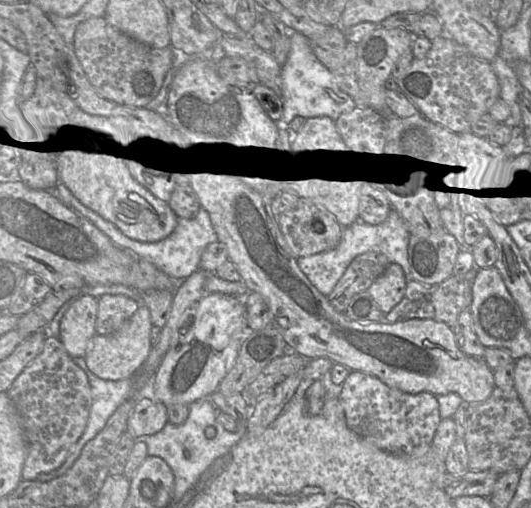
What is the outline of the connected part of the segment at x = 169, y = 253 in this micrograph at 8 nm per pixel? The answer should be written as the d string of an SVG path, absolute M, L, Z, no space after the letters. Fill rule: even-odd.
M58 183L57 187L48 192L51 192L68 208L86 218L114 244L124 249L130 249L175 281L182 281L197 271L200 268L201 257L205 248L210 243L218 240L209 213L203 207L199 209L197 216L193 219L178 218L176 228L167 238L158 242L148 243L133 240L124 235L113 223L105 220L99 214L83 205L63 184Z

